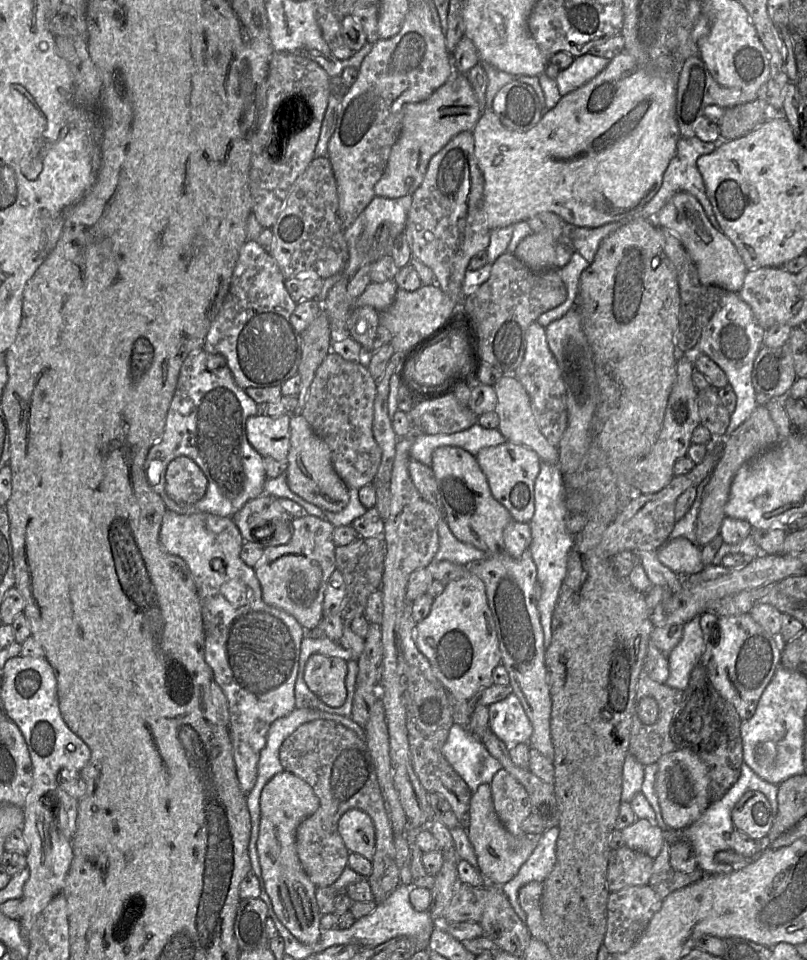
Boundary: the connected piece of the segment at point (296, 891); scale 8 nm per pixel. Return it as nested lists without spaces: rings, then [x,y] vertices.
[[[282,771],[275,774],[262,788],[259,798],[260,823],[256,848],[261,877],[277,919],[301,943],[316,944],[322,929],[315,892],[317,887],[303,870],[296,852],[296,829],[319,807],[319,799],[304,780]]]

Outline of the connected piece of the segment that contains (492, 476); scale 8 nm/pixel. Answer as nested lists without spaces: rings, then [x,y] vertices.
[[[507,440],[497,446],[482,448],[476,460],[488,480],[493,497],[510,512],[514,521],[528,523],[535,510],[534,484],[542,462],[539,455],[526,446]]]

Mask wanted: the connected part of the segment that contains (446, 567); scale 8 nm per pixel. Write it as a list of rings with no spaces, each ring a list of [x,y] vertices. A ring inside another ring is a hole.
[[[527,548],[520,558],[513,558],[504,552],[467,565],[455,564],[447,560],[440,562],[433,560],[427,567],[434,580],[445,585],[461,578],[467,571],[484,582],[488,604],[495,620],[502,655],[501,663],[508,671],[509,685],[520,700],[533,727],[533,733],[528,742],[529,747],[538,750],[547,759],[553,761],[554,747],[550,728],[552,700],[545,666],[547,648],[544,645],[537,600],[533,596],[533,587],[537,582],[537,569],[530,548]]]

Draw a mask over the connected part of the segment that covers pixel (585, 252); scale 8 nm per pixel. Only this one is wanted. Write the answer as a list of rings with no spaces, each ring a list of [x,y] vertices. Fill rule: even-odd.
[[[628,221],[611,222],[597,228],[573,227],[570,231],[570,243],[576,252],[591,263],[600,243],[626,222]]]

